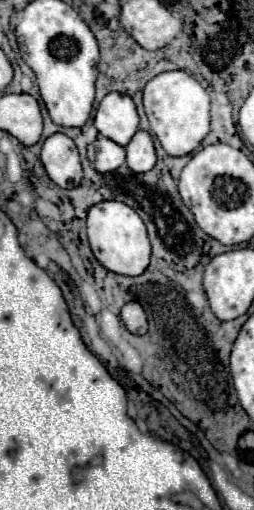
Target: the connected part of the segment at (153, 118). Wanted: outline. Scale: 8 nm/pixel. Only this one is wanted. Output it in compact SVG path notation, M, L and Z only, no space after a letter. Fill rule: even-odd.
M184 70L164 72L152 78L144 88L144 108L152 132L170 156L192 154L210 130L210 96L200 82Z

